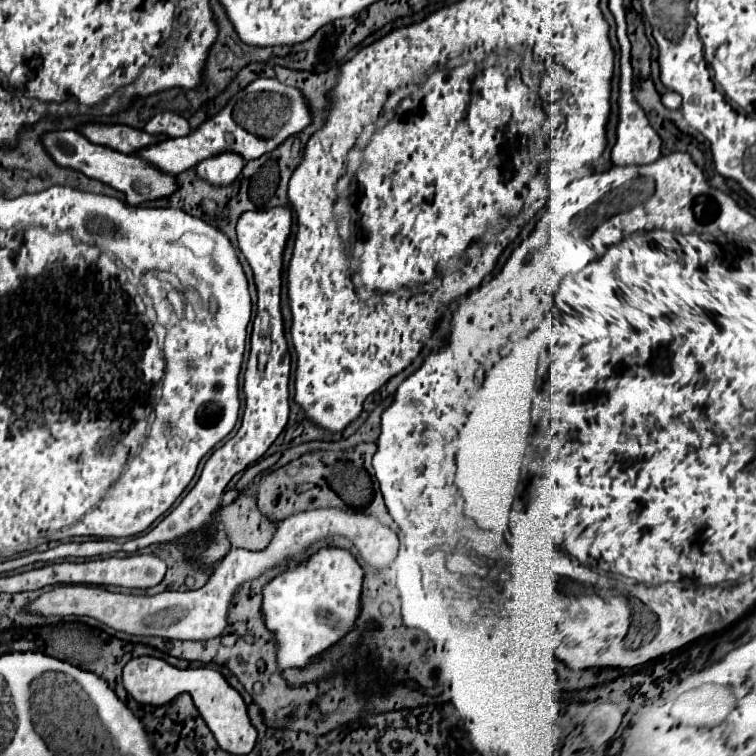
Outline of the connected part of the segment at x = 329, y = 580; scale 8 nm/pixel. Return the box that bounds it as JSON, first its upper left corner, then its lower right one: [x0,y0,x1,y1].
[261,547,363,673]

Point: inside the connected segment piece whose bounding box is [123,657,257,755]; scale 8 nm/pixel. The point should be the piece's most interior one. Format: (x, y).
(150, 681)

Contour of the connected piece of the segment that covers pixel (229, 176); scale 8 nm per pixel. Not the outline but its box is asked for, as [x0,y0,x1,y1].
[195,155,245,187]

